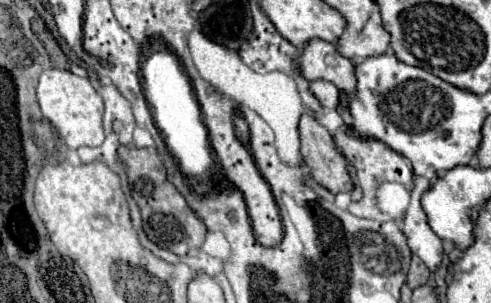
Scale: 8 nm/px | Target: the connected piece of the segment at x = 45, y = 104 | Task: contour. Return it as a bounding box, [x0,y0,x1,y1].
[38,70,105,150]

